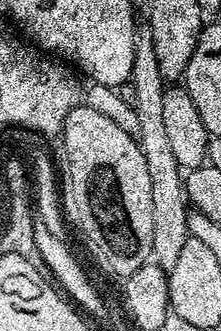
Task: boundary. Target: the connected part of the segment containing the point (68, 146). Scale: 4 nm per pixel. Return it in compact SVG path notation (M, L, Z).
M84 103L78 104L68 119L64 119L61 141L60 202L65 224L78 232L83 247L104 272L124 279L152 257L152 182L148 179L148 163L144 163L144 155L134 137L112 123L108 115L100 115L100 111L92 111Z

